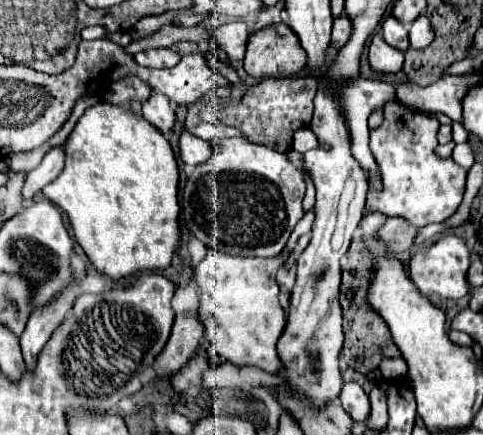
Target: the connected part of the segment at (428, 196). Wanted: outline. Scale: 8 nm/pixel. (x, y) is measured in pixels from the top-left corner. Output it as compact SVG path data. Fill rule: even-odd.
M399 101L385 105L385 121L379 129L371 131L371 143L369 143L371 153L375 155L375 161L377 161L379 171L381 171L383 191L381 193L369 193L367 195L367 207L377 209L377 211L385 213L387 217L399 215L415 227L425 227L429 223L441 223L455 213L455 209L459 207L463 193L465 193L467 171L463 171L451 159L439 159L435 155L435 147L437 147L435 133L437 133L437 129L439 129L439 121L429 119L415 109L401 105Z

